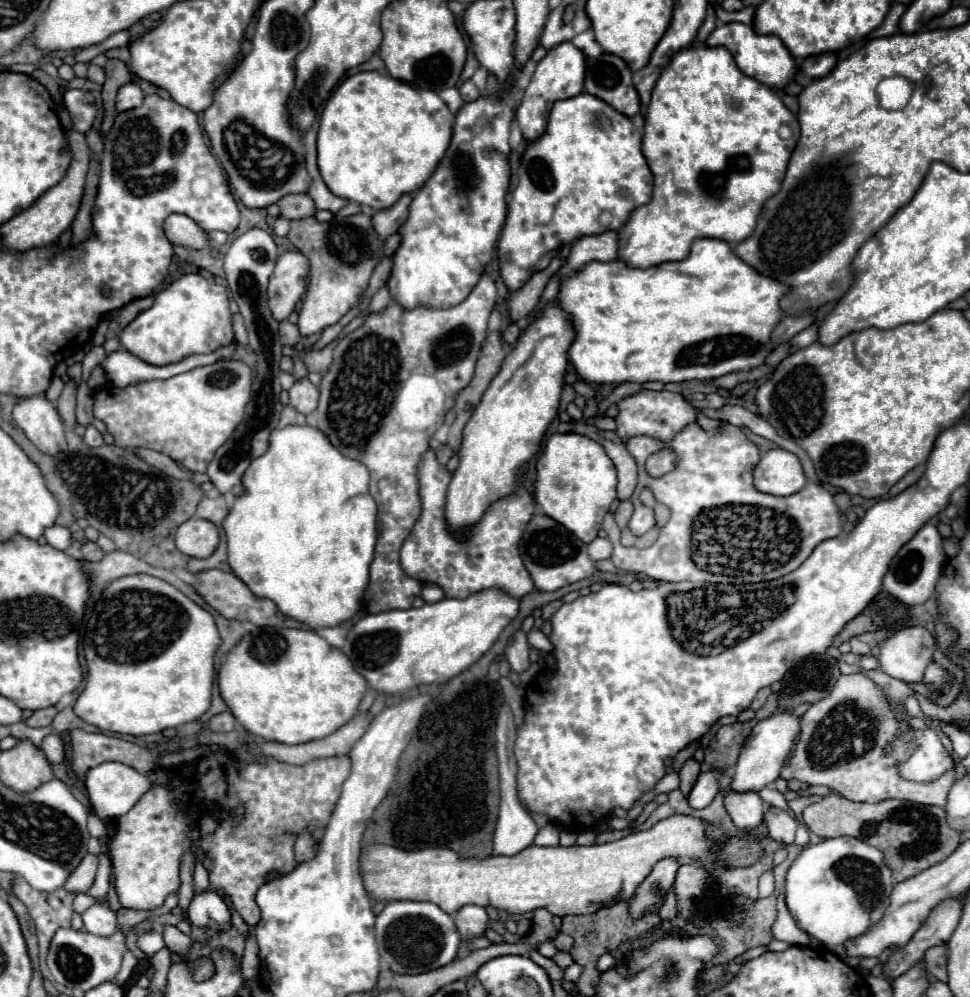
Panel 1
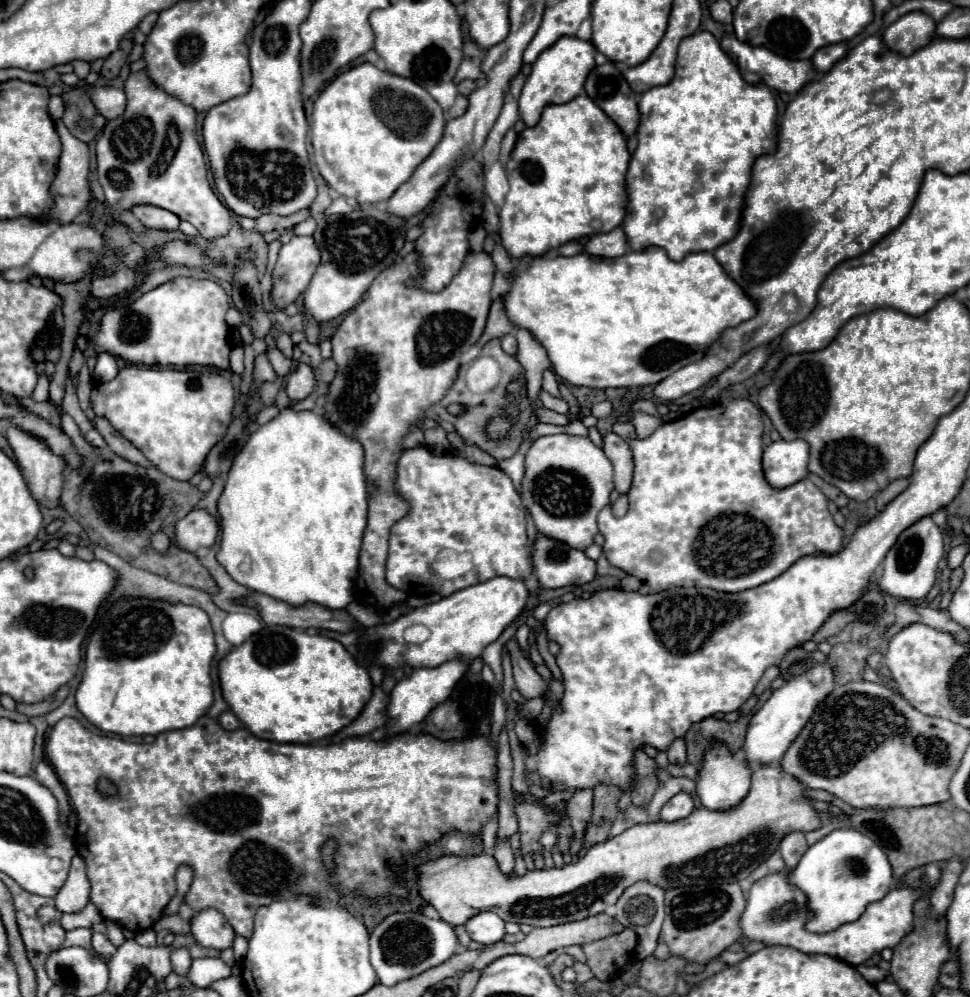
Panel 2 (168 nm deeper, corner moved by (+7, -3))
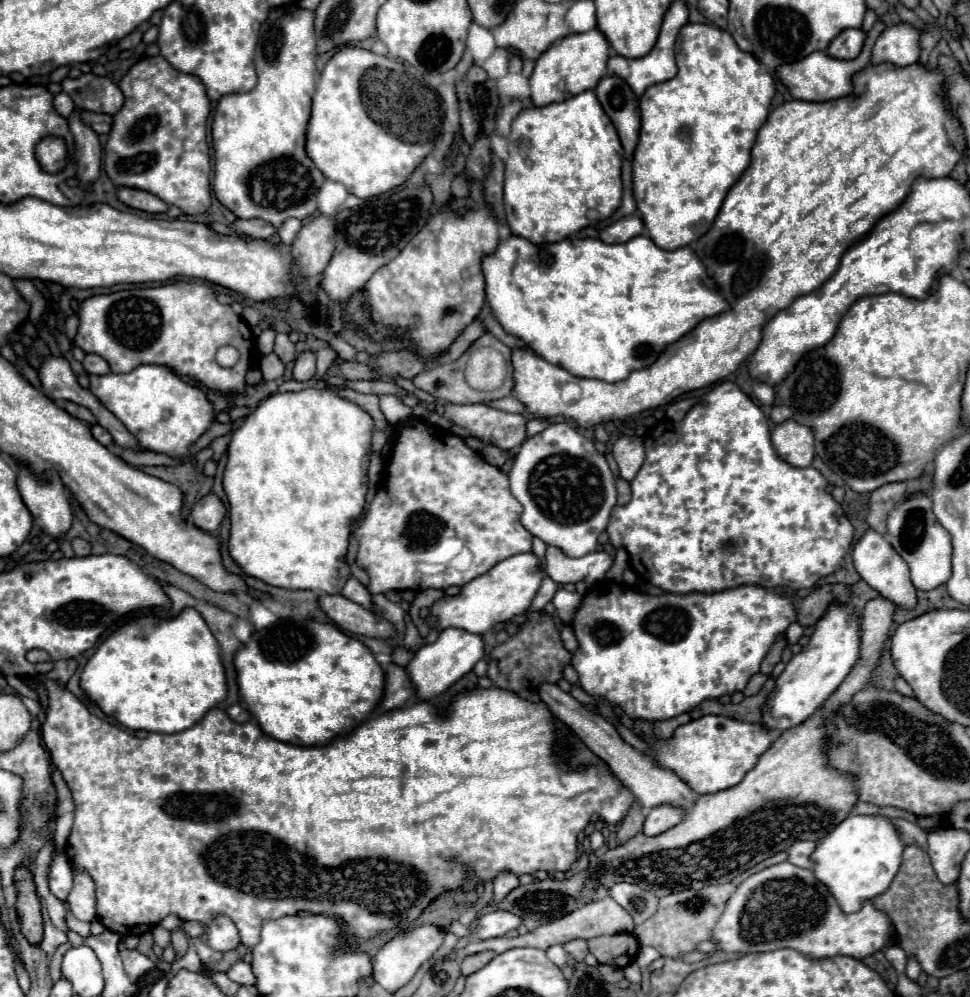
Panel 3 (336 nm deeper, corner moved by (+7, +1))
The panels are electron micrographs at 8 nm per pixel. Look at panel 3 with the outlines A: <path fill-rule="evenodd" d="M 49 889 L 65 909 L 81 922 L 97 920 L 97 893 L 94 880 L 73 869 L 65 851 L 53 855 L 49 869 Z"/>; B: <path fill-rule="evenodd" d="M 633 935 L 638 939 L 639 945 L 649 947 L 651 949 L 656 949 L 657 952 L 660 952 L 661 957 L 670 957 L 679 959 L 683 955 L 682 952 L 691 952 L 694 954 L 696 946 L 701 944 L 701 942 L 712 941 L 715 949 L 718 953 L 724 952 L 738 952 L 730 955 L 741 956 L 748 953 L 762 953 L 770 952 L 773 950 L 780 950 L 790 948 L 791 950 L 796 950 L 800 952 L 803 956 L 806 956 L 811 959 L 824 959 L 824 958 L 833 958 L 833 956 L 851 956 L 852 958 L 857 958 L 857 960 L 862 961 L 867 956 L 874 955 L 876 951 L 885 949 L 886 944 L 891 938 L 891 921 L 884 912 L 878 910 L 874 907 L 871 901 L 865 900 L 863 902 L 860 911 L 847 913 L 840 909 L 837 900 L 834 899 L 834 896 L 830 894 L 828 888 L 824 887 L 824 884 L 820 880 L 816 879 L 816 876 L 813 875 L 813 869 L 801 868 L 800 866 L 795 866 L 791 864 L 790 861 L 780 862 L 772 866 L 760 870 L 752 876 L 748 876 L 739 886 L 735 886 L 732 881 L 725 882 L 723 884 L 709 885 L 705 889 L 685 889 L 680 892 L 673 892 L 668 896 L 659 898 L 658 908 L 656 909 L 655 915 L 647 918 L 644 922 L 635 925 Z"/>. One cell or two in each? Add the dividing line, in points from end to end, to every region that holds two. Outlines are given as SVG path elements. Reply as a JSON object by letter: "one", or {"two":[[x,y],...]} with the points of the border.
{"A":{"two":[[73,869],[72,887],[66,898],[68,909]]},"B":{"two":[[737,887],[727,898],[723,910],[715,921],[714,927],[711,930],[711,940]]}}

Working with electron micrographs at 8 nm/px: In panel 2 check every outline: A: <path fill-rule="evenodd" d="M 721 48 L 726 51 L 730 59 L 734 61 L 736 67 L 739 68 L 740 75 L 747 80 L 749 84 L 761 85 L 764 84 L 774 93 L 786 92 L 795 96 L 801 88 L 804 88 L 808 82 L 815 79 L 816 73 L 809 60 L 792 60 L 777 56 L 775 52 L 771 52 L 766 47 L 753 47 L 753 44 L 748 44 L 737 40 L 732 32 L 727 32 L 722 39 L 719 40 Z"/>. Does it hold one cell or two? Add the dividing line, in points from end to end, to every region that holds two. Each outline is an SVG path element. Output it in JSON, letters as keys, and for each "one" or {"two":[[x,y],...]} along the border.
{"A":"one"}

